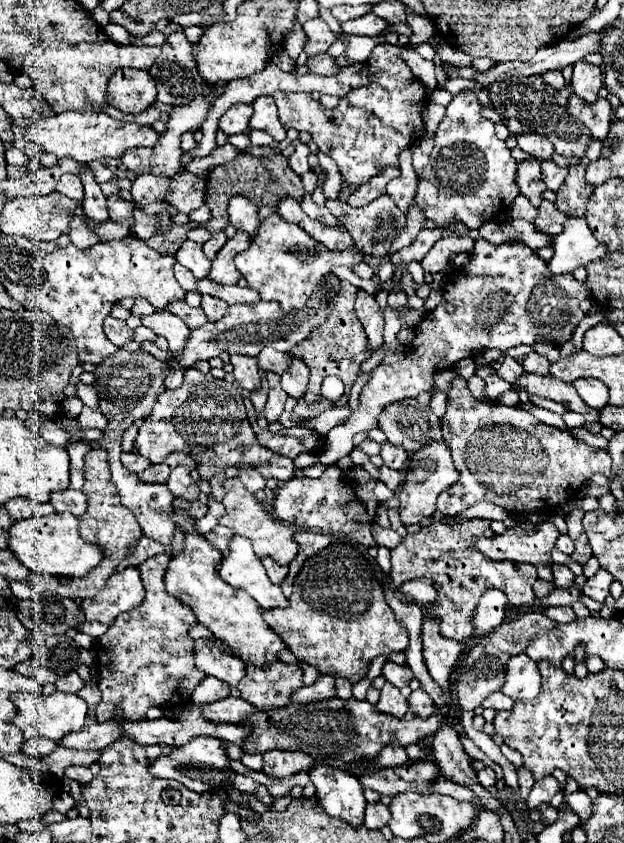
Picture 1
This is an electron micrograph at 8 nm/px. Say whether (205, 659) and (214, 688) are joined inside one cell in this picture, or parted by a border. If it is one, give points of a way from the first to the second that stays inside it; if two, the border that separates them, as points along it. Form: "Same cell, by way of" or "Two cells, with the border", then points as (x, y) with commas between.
Two cells, with the border (207, 676), (216, 677), (216, 679), (220, 679), (220, 681), (224, 681), (225, 684), (228, 684), (230, 686)

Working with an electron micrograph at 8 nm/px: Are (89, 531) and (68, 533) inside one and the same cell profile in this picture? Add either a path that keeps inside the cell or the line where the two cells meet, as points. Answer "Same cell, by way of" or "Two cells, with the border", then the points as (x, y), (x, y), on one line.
Two cells, with the border (79, 518), (80, 537), (89, 544), (97, 545), (97, 548), (101, 549), (102, 554), (100, 564), (88, 574)

